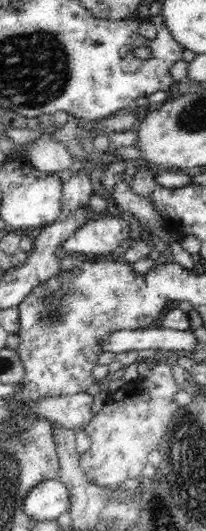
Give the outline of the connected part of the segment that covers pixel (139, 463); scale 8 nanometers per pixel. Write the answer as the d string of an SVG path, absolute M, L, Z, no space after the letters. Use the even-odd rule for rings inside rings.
M169 359L153 360L148 376L138 375L123 387L111 390L105 405L85 426L91 445L80 455L79 465L90 482L101 487L116 487L142 472L148 462L148 454L161 449L162 436L179 408L174 400L178 390Z

